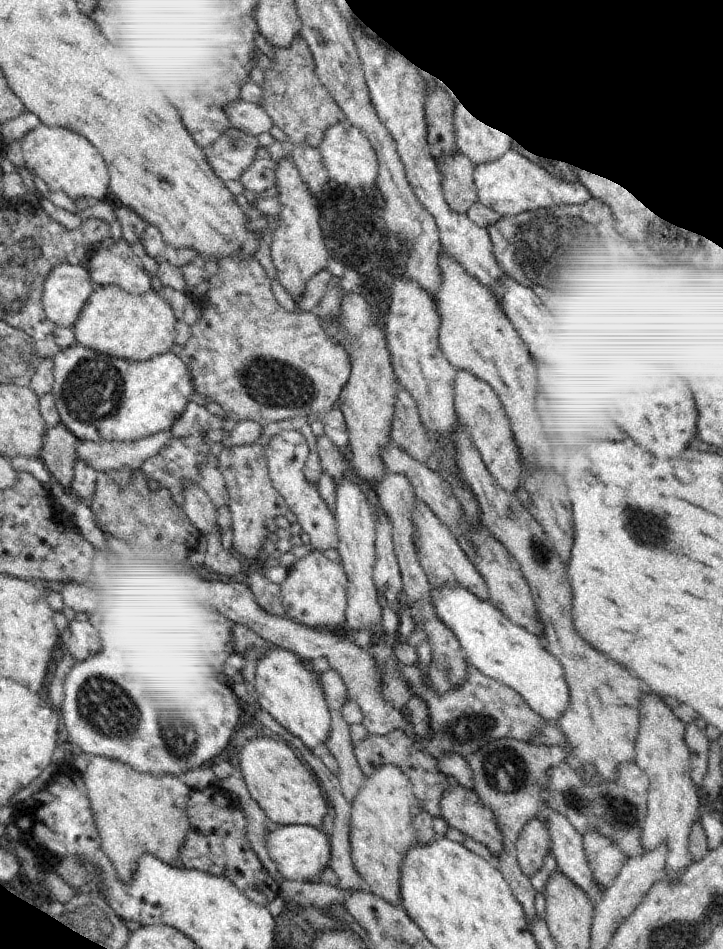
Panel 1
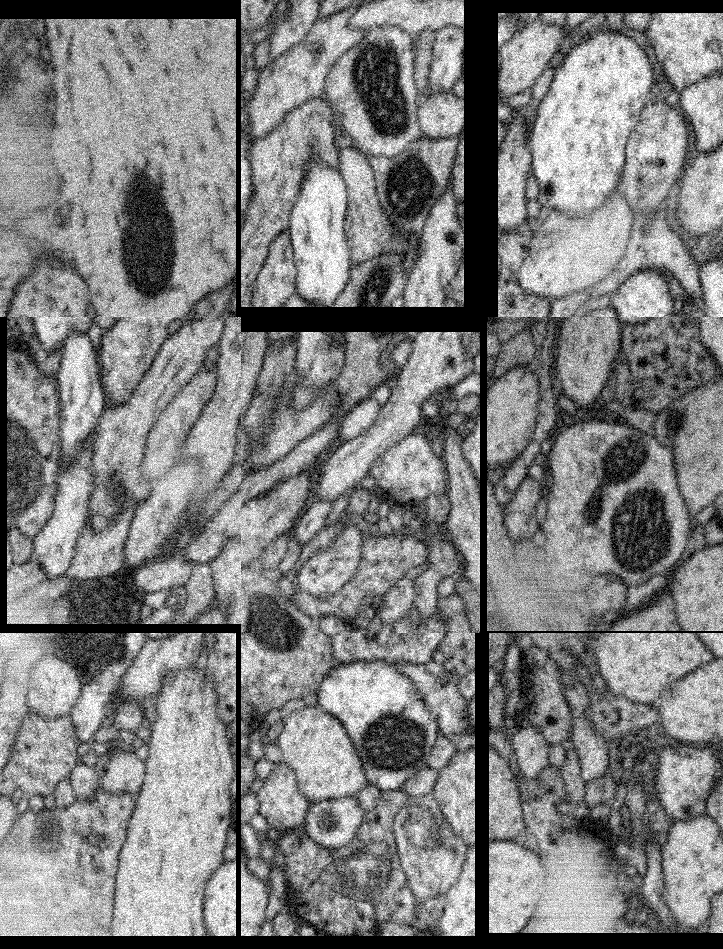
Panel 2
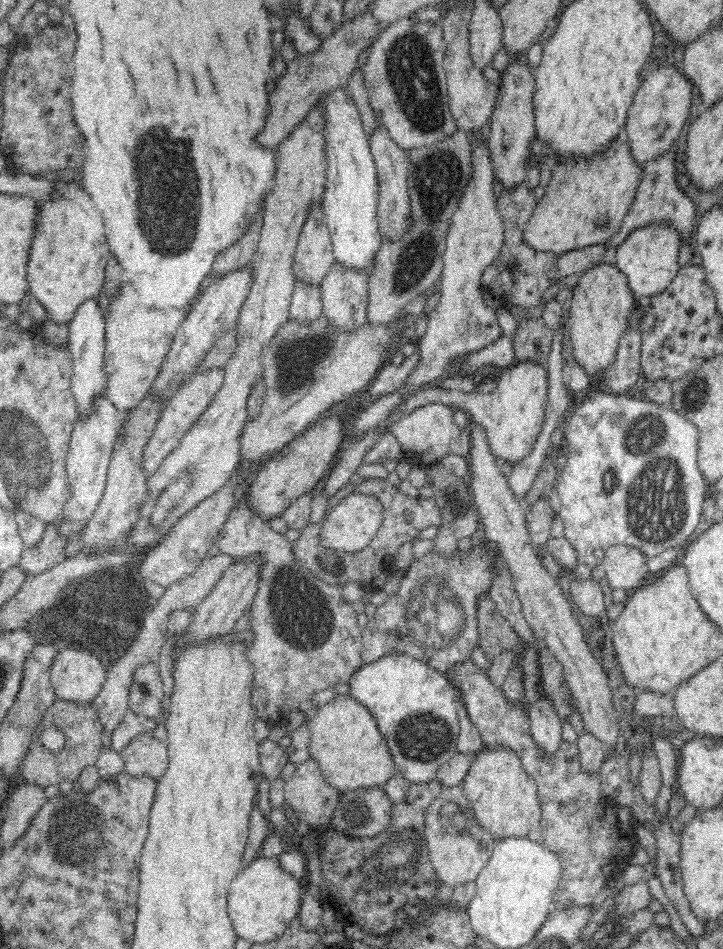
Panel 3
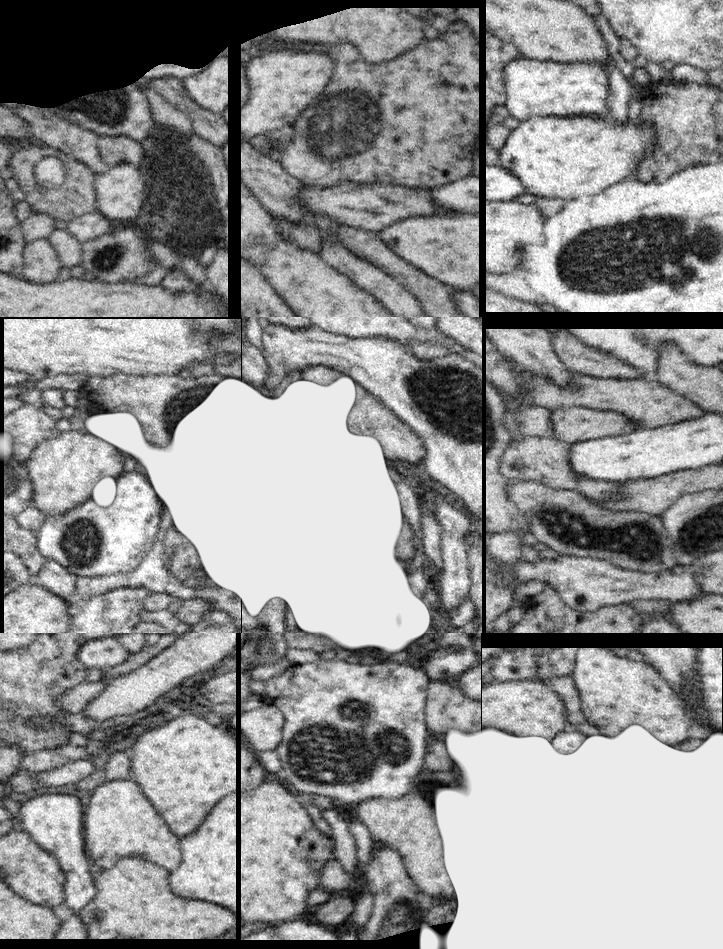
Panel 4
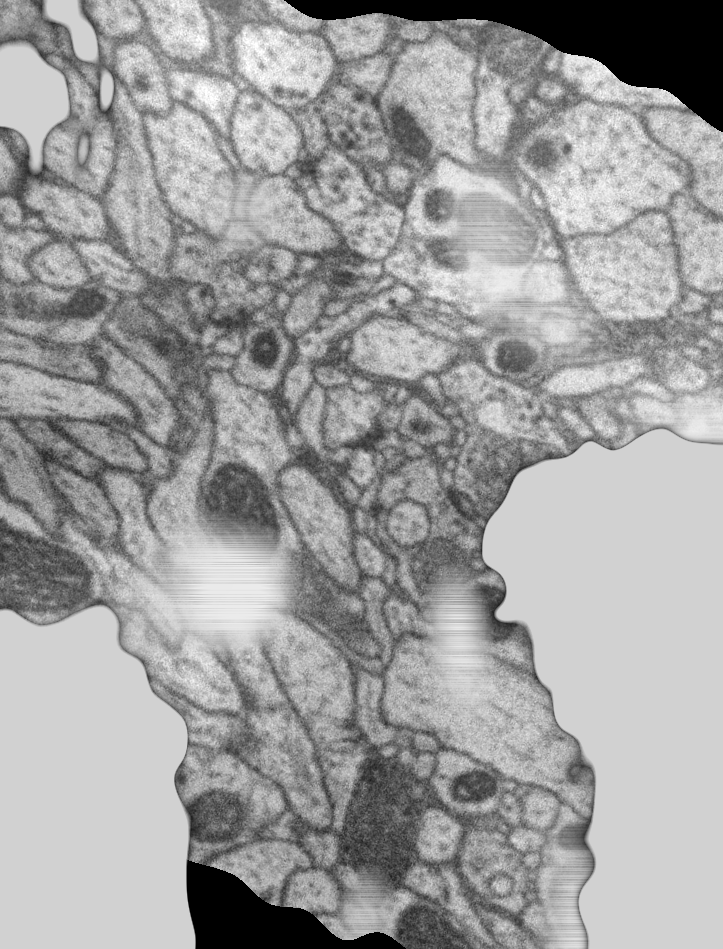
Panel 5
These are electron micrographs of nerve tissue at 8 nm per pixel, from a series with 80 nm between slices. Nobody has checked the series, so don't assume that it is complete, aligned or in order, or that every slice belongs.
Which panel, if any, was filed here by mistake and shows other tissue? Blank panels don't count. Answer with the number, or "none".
none

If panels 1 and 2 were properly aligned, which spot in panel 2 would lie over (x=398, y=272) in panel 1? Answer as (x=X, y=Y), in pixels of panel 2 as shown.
(x=121, y=585)

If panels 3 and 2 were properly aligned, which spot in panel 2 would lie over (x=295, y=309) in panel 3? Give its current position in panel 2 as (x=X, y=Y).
(x=274, y=344)

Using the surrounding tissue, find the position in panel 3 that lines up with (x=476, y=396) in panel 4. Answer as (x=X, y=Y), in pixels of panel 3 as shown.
(x=294, y=334)

